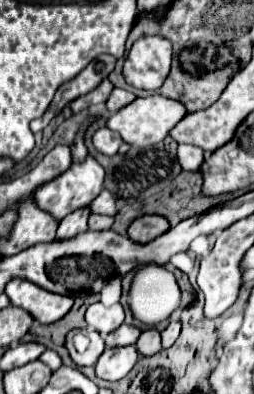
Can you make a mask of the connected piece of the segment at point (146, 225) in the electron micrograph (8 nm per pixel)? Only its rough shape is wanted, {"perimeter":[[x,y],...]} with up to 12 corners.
{"perimeter":[[143,215],[131,223],[127,235],[135,243],[151,243],[169,221],[159,215]]}

